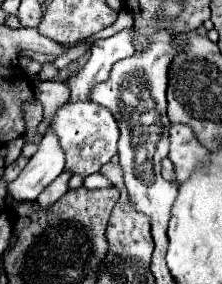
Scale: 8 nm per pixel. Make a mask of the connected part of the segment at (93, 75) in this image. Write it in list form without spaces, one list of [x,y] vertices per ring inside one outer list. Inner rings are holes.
[[[134,26],[120,30],[110,38],[94,42],[92,56],[86,62],[86,66],[66,82],[68,88],[72,90],[70,100],[74,100],[74,102],[76,100],[88,100],[90,88],[108,78],[114,62],[134,54],[132,32],[134,32]]]

